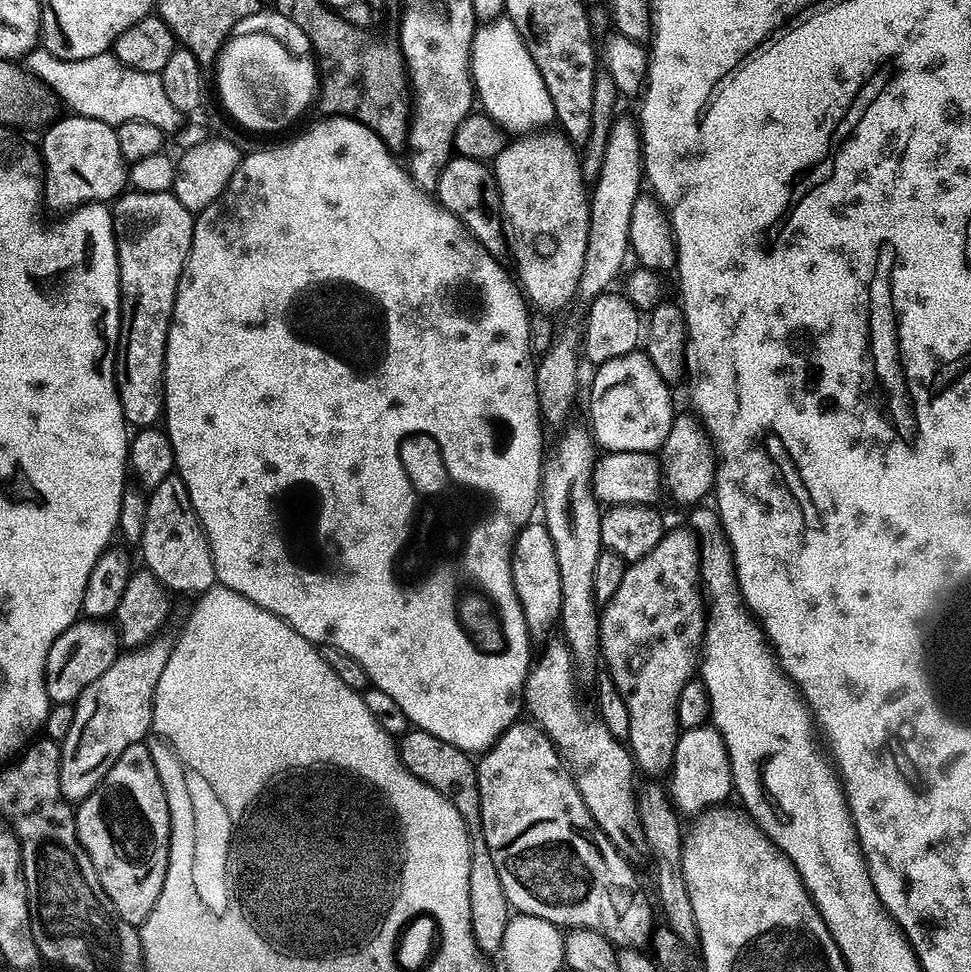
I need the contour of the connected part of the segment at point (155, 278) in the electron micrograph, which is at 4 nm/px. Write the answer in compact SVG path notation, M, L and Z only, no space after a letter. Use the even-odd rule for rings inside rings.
M128 190L115 201L112 208L112 225L116 231L116 253L120 263L120 342L116 345L116 389L118 398L122 402L122 414L133 429L151 428L161 419L164 410L164 359L166 358L166 338L168 327L172 321L172 311L176 301L176 291L180 275L184 269L186 258L190 254L190 242L192 241L193 213L178 202L178 198L172 192L159 192L158 194L146 194L135 190Z

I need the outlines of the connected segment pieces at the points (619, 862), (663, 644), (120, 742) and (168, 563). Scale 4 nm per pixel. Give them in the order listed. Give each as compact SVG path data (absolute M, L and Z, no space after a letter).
M517 722L509 726L506 731L493 742L492 747L479 757L476 764L476 777L478 778L478 790L480 791L480 813L482 814L482 830L486 838L486 846L490 850L490 858L494 858L494 870L498 870L498 878L502 882L502 890L506 894L509 905L517 913L536 915L546 922L556 924L561 930L583 930L597 932L599 936L605 936L613 945L640 948L648 940L650 924L652 922L648 898L640 889L640 880L636 872L624 861L624 856L619 852L617 845L594 822L590 810L586 810L586 802L582 802L582 794L578 794L576 784L572 780L572 774L568 771L564 761L560 759L560 753L552 744L552 739L535 723Z
M682 528L665 531L664 537L646 554L646 558L633 561L625 567L622 574L622 582L618 585L618 590L614 590L614 598L610 598L608 604L603 605L600 617L600 652L602 658L608 662L606 670L614 678L614 684L618 686L618 694L622 694L622 702L626 702L626 714L630 714L630 730L626 741L630 749L633 761L646 771L649 777L659 777L659 772L667 773L672 764L674 750L676 749L676 737L678 735L678 725L676 722L676 706L678 704L678 694L682 692L682 686L686 686L688 680L693 679L694 673L698 668L698 657L700 645L704 640L704 621L706 619L706 600L702 595L702 585L700 582L700 547L698 540L691 531Z
M154 638L139 650L117 655L110 668L86 686L74 701L74 723L70 726L70 734L66 734L60 744L60 781L62 792L70 802L87 801L88 795L99 786L110 766L114 766L114 762L122 758L122 750L126 750L126 746L131 744L141 743L151 733L152 699L156 693L158 678L172 653L172 644L160 639Z
M175 474L162 478L146 499L146 530L138 545L139 551L144 551L143 567L153 572L169 593L208 592L217 583L212 551L182 478Z

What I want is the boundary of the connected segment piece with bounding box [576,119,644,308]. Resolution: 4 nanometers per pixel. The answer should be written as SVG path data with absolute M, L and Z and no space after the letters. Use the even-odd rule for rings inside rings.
M617 119L611 126L602 170L593 185L594 192L590 194L586 255L576 291L577 305L582 308L587 308L594 298L614 286L614 280L629 257L630 215L644 180L642 155L637 125L633 121Z

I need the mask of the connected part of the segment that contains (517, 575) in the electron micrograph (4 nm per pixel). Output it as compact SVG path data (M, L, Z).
M529 522L516 534L516 542L512 545L512 577L514 590L518 594L518 602L522 606L522 614L526 618L529 633L544 632L559 619L562 602L562 586L559 585L558 558L555 557L555 546L548 527L544 522Z

